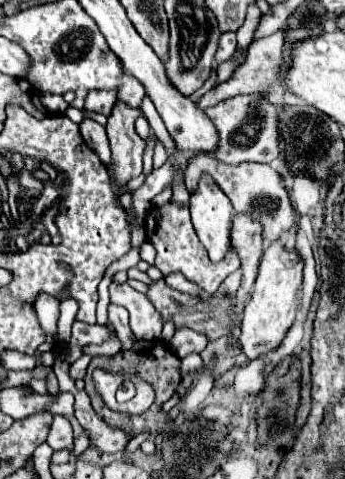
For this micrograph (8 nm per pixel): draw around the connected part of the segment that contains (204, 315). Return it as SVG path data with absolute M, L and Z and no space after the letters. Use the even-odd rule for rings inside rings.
M163 278L155 280L155 282L151 282L147 286L147 298L157 308L163 322L173 320L175 328L191 328L195 332L201 332L209 340L217 340L221 336L227 336L229 330L233 328L233 302L229 298L219 298L215 294L213 302L201 302L201 300L197 300L193 296L187 296L187 294L181 294L181 292L169 288Z

